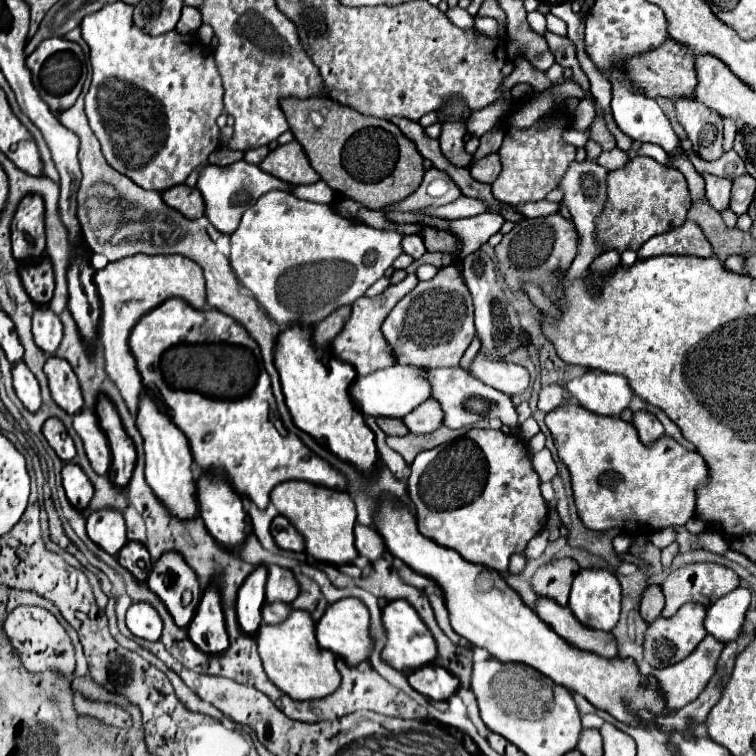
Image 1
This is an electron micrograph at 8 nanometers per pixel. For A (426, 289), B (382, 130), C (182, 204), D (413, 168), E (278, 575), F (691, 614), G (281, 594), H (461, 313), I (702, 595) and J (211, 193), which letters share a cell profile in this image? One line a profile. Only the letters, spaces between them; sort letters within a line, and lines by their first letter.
A H
B D
C
E G
F
I
J

